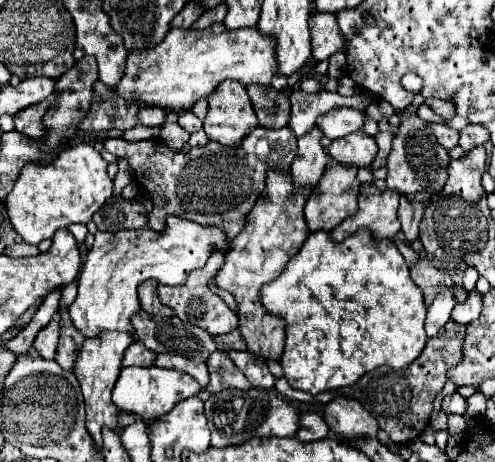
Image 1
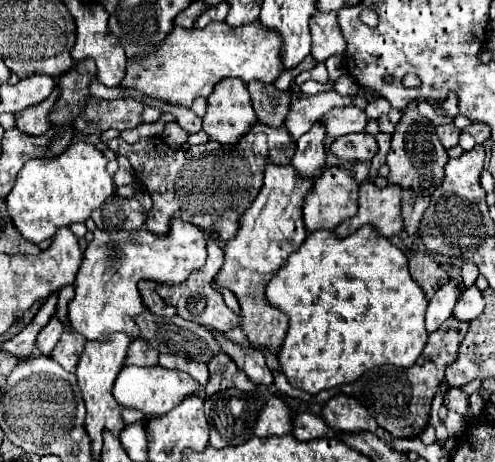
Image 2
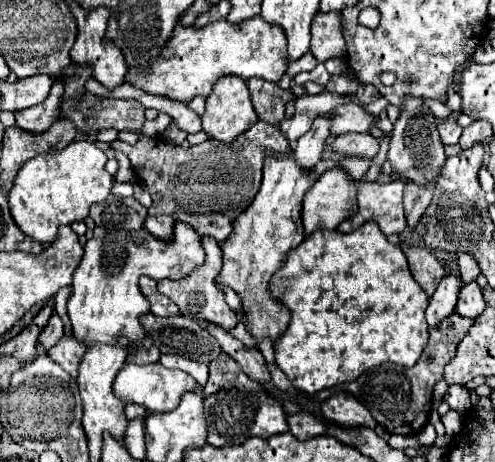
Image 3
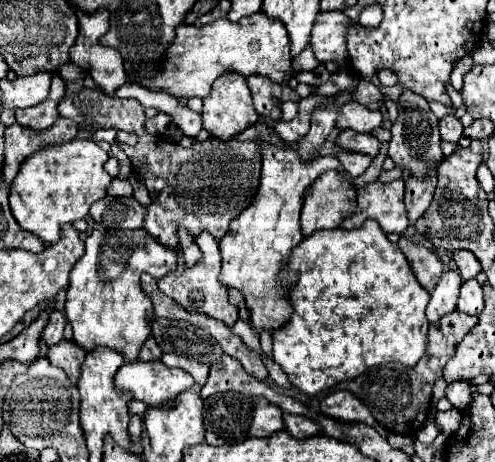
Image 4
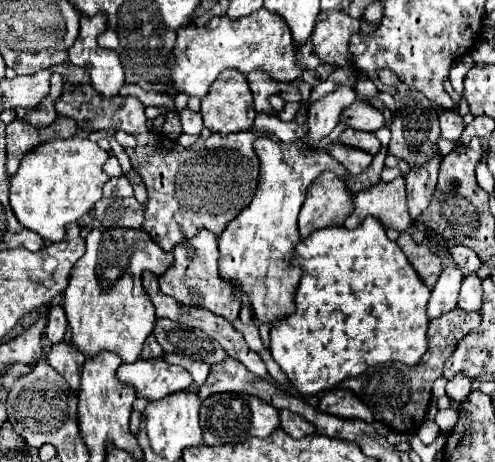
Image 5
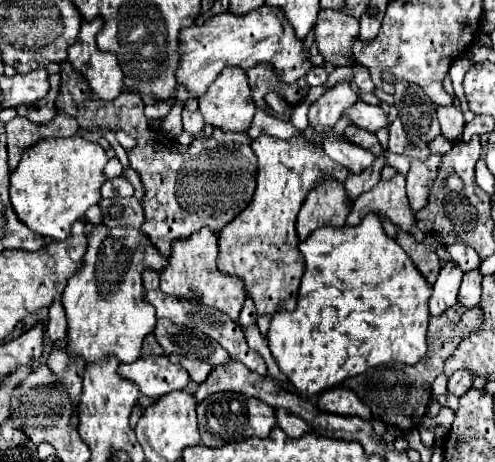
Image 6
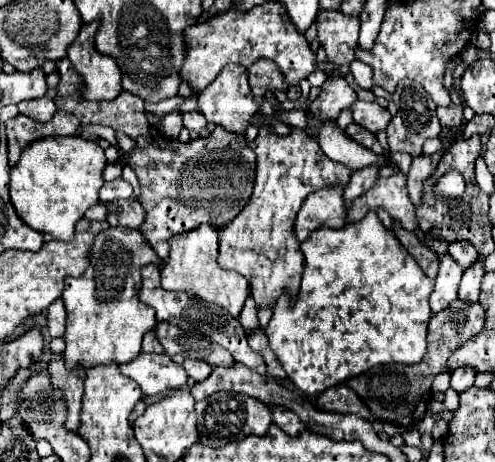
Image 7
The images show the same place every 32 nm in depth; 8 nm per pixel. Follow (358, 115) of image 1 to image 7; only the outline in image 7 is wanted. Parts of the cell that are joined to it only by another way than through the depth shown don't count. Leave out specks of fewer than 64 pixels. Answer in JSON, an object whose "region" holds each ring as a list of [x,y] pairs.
{"region":[[[356,100],[356,104],[352,104],[350,112],[352,112],[352,118],[356,124],[360,124],[362,128],[366,128],[368,132],[374,132],[374,134],[384,130],[390,122],[390,114],[378,102]]]}

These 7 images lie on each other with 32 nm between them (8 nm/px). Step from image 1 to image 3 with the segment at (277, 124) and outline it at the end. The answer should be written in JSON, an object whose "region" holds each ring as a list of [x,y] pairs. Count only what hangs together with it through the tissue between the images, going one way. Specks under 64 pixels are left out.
{"region":[[[260,78],[248,80],[248,90],[258,118],[272,126],[278,126],[286,114],[284,106],[294,98],[294,94],[290,90],[278,88],[278,84],[274,82],[266,82]]]}

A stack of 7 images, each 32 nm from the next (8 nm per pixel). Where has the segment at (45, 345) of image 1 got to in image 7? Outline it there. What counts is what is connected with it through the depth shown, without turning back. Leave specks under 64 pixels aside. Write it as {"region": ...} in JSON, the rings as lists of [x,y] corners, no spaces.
{"region":[[[54,300],[48,308],[48,332],[52,338],[58,338],[64,336],[64,328],[66,328],[66,308],[62,300]]]}

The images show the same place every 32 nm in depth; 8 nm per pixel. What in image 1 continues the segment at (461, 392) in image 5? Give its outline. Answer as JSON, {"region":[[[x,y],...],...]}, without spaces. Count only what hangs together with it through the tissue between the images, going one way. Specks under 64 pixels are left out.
{"region":[[[456,392],[452,396],[446,396],[440,404],[440,410],[446,414],[464,414],[466,412],[466,400]]]}

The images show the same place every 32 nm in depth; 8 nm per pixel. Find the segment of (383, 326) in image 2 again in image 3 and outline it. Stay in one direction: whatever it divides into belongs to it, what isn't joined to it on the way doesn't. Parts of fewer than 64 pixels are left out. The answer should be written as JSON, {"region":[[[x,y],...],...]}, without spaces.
{"region":[[[364,224],[360,226],[358,230],[350,232],[350,234],[340,234],[338,230],[316,230],[312,232],[310,236],[304,238],[304,242],[288,256],[286,264],[280,268],[280,272],[272,278],[272,284],[270,284],[270,296],[280,302],[284,308],[290,310],[290,326],[288,330],[284,332],[284,336],[276,342],[276,364],[278,368],[288,376],[288,380],[292,382],[294,388],[306,392],[306,394],[316,394],[324,388],[332,388],[336,384],[342,384],[342,382],[352,382],[356,380],[362,372],[366,372],[368,368],[372,366],[380,366],[384,362],[394,362],[394,364],[400,364],[400,366],[414,366],[428,342],[428,326],[426,326],[426,320],[424,320],[424,310],[428,306],[428,296],[426,292],[416,284],[416,280],[412,280],[412,274],[408,270],[408,264],[406,264],[406,256],[404,252],[400,250],[400,246],[394,246],[386,240],[386,236],[382,232],[378,232],[376,224]]]}

